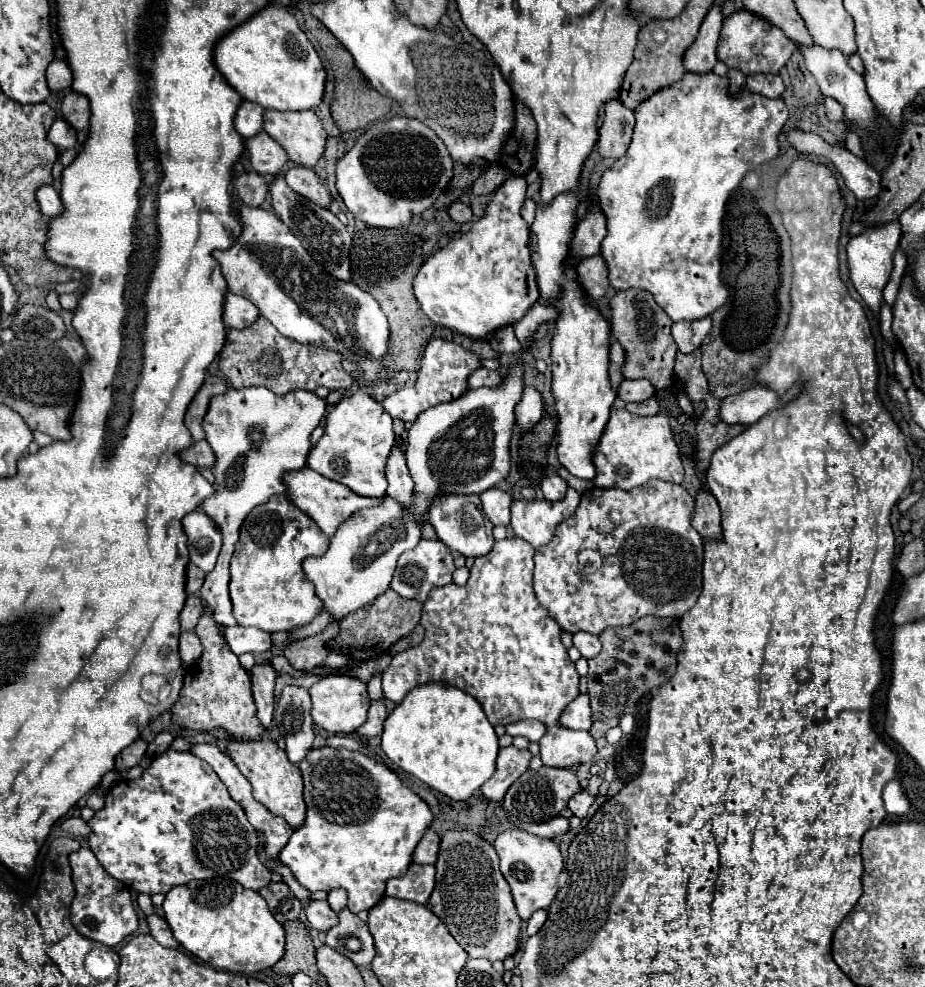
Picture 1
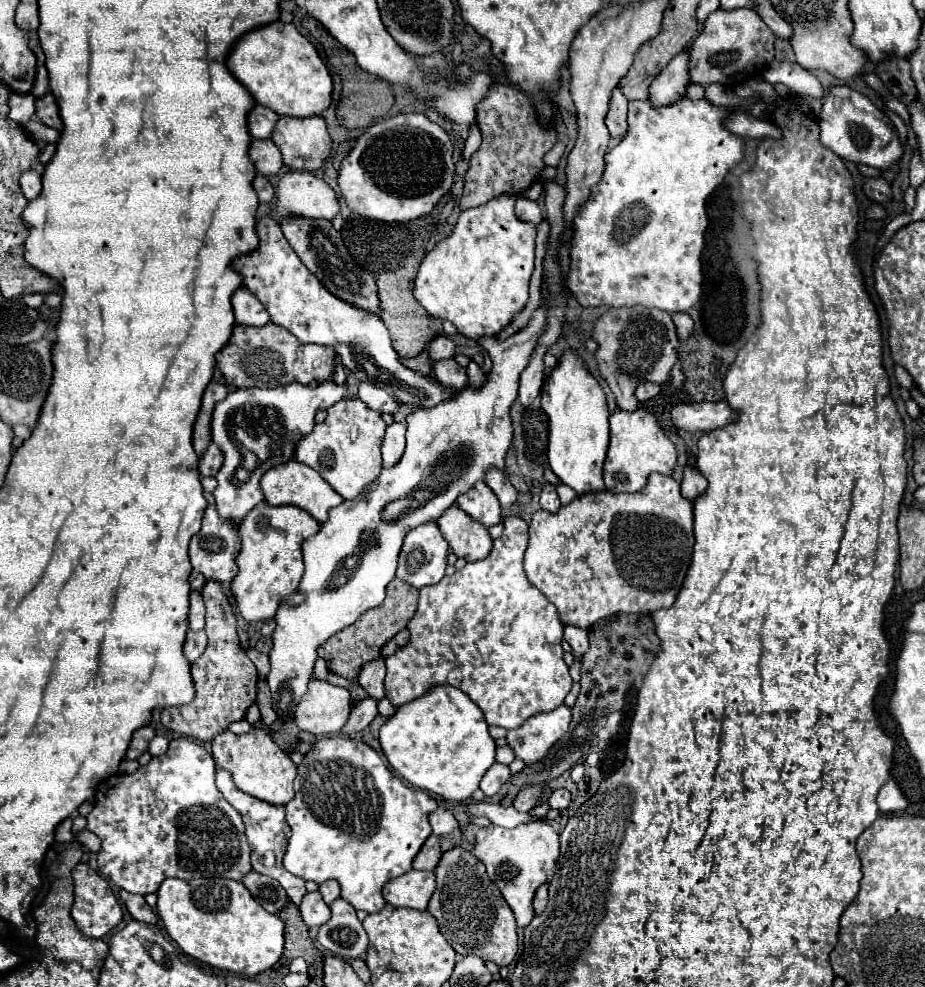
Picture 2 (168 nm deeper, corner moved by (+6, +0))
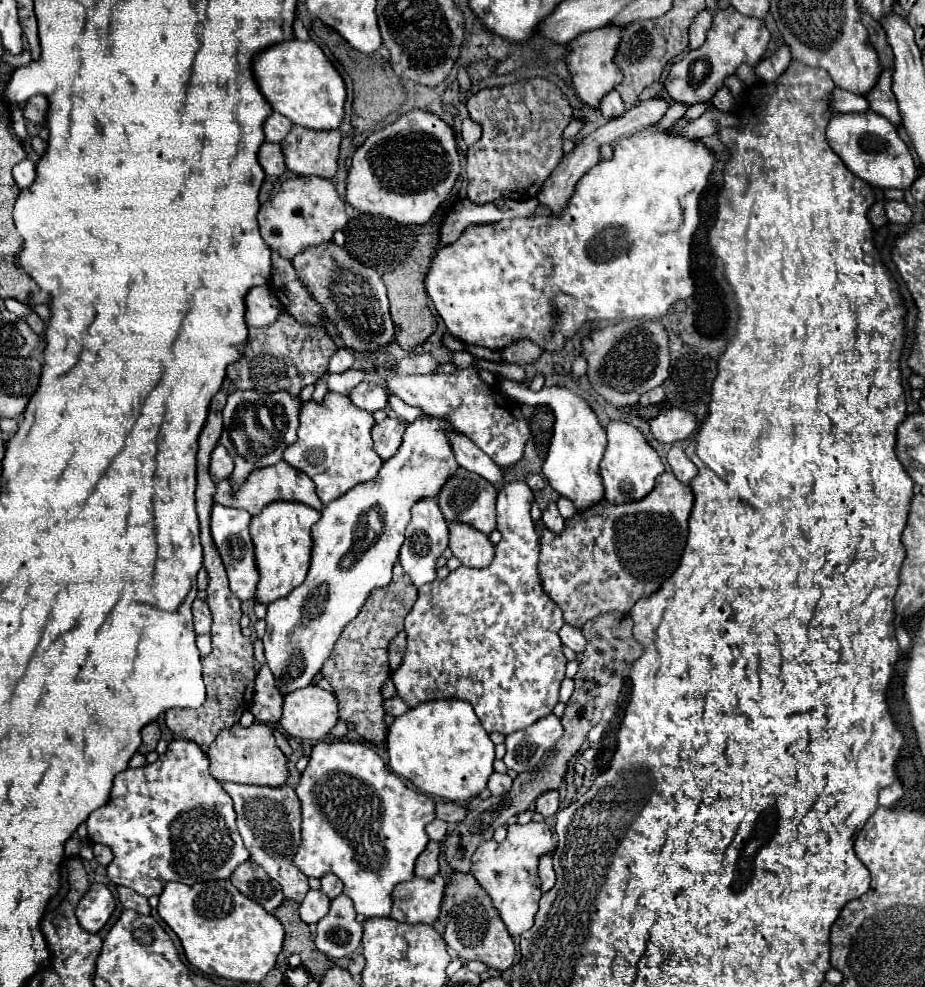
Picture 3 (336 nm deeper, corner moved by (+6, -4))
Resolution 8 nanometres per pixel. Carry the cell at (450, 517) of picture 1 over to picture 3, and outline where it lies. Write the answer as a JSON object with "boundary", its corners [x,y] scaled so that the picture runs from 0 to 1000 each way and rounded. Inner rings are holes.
{"boundary":[[[485,531],[485,555],[501,573],[524,575],[535,563],[535,553],[531,547],[507,531]]]}

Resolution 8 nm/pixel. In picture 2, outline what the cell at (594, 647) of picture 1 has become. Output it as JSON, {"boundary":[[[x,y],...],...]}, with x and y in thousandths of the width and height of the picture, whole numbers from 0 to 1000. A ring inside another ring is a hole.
{"boundary":[[[611,634],[611,648],[619,657],[622,665],[630,665],[632,659],[637,659],[637,646],[635,640],[624,634]]]}

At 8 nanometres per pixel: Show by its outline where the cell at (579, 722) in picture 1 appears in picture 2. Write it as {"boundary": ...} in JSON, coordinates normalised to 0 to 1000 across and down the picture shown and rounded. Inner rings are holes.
{"boundary":[[[604,715],[598,721],[578,723],[570,727],[561,738],[550,740],[548,752],[557,760],[557,766],[563,768],[568,774],[576,774],[585,770],[591,760],[611,746],[617,734],[619,719],[615,715]]]}

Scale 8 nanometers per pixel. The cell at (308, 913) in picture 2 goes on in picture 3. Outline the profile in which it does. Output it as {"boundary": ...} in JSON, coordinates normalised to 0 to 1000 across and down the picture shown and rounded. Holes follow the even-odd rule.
{"boundary":[[[334,902],[323,918],[325,932],[332,936],[343,936],[356,924],[358,912],[347,902]]]}

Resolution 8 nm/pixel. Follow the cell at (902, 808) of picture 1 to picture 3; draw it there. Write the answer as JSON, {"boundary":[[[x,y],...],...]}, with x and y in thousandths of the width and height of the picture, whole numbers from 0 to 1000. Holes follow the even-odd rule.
{"boundary":[[[965,792],[963,796],[959,796],[959,798],[955,798],[950,802],[950,815],[957,817],[957,819],[963,819],[963,817],[968,817],[974,811],[974,806],[976,806],[974,792]]]}

